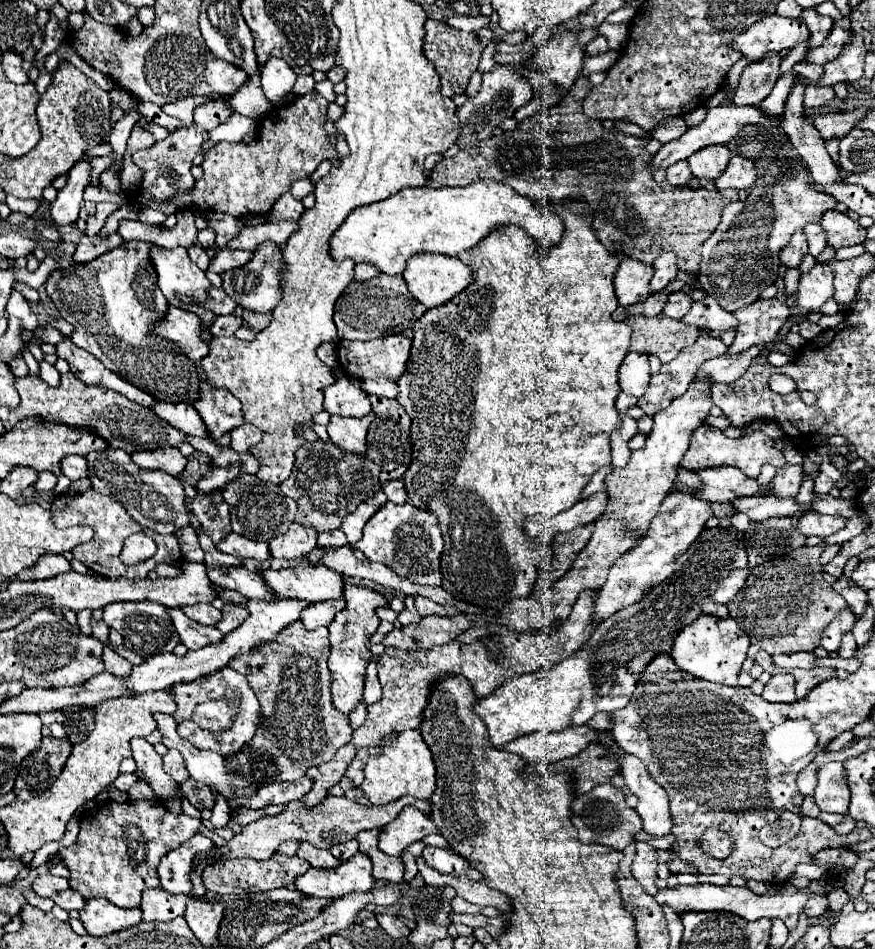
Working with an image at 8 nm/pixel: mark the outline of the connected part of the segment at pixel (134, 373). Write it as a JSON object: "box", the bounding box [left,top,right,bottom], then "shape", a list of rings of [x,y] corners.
{"box":[44,245,200,403],"shape":[[[122,245],[90,263],[58,269],[44,287],[60,317],[74,327],[70,339],[76,347],[92,353],[104,367],[158,401],[194,403],[200,395],[196,363],[172,341],[152,331],[152,325],[166,317],[168,301],[158,289],[152,263],[148,263],[148,247],[154,245]]]}

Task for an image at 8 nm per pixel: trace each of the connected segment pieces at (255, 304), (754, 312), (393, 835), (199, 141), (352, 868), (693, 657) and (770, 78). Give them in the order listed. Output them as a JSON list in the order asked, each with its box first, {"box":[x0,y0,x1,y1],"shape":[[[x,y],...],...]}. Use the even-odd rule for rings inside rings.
[{"box":[222,243,282,313],"shape":[[[264,243],[264,247],[256,249],[256,259],[252,263],[224,271],[222,273],[222,289],[228,297],[236,301],[238,307],[248,309],[252,313],[266,313],[276,307],[280,301],[280,271],[282,271],[282,251],[280,247],[272,247],[272,243]]]},{"box":[728,299,792,353],"shape":[[[758,299],[756,303],[734,313],[738,323],[736,339],[728,347],[728,353],[740,353],[752,345],[764,345],[772,341],[780,327],[792,315],[790,307],[782,301],[774,299]]]},{"box":[378,807,440,857],"shape":[[[406,807],[392,823],[380,829],[378,849],[384,851],[386,855],[400,857],[408,845],[422,841],[430,833],[440,833],[432,819],[420,815],[416,807]]]},{"box":[132,125,208,199],"shape":[[[190,125],[190,127],[184,127],[180,131],[170,133],[168,139],[158,141],[150,149],[136,151],[132,155],[132,159],[144,171],[144,181],[140,187],[140,189],[144,189],[144,199],[148,199],[148,195],[152,195],[152,199],[164,199],[168,195],[176,195],[176,191],[192,189],[194,177],[190,173],[190,167],[192,167],[192,159],[200,153],[204,141],[208,141],[208,131],[202,127]]]},{"box":[296,855,376,899],"shape":[[[354,855],[344,861],[336,871],[316,871],[310,867],[304,875],[296,879],[296,889],[314,897],[338,899],[352,891],[370,891],[376,885],[372,879],[372,863],[368,855]]]},{"box":[670,613,750,685],"shape":[[[702,613],[696,621],[686,625],[678,633],[670,655],[680,669],[684,669],[700,679],[706,679],[712,683],[736,685],[736,679],[738,679],[738,673],[746,659],[748,647],[750,647],[750,637],[738,627],[738,623],[732,617],[722,619],[722,617]]]},{"box":[730,55,780,105],"shape":[[[768,55],[760,63],[750,63],[740,75],[740,83],[730,97],[734,105],[758,105],[764,101],[780,77],[780,55]]]}]

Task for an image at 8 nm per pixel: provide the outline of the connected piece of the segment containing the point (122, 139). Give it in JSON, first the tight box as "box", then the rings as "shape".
{"box":[110,109,140,171],"shape":[[[130,109],[130,111],[124,113],[124,117],[114,125],[114,131],[110,133],[110,145],[116,153],[116,161],[112,163],[112,167],[118,167],[118,171],[122,169],[122,155],[126,151],[126,141],[128,141],[130,133],[132,133],[132,127],[136,125],[138,119],[140,119],[138,111]]]}

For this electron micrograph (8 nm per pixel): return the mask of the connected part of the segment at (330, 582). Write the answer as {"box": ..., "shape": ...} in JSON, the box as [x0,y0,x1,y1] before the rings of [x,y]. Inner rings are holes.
{"box":[260,565,344,603],"shape":[[[294,565],[288,569],[264,569],[260,571],[266,585],[272,589],[276,599],[304,599],[310,603],[340,599],[344,581],[342,577],[326,569],[324,565]]]}

